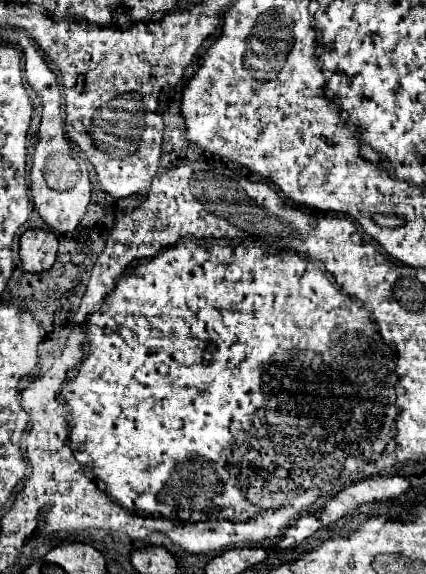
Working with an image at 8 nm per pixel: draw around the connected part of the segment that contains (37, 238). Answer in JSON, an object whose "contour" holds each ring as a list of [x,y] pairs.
{"contour":[[[28,229],[20,237],[20,259],[22,269],[30,273],[42,273],[56,261],[58,237],[52,231]]]}

